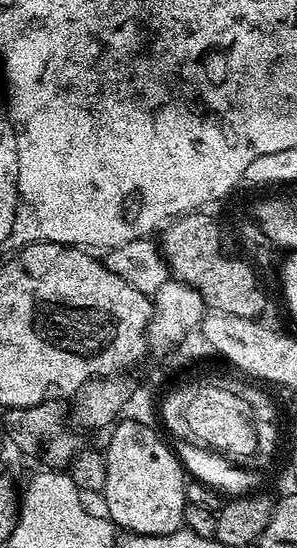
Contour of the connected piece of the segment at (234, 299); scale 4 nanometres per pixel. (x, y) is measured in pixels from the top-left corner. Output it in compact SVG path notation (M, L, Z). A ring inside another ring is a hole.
M193 210L169 219L163 225L163 232L164 237L159 237L158 244L164 253L164 261L168 263L169 273L200 291L209 309L229 311L252 320L261 315L264 292L260 289L256 268L239 255L228 257L224 253L220 245L220 228L204 210Z

